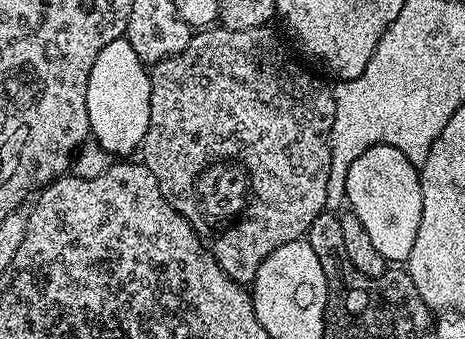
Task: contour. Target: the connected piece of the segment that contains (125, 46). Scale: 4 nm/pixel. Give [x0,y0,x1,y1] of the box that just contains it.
[87,38,150,157]

